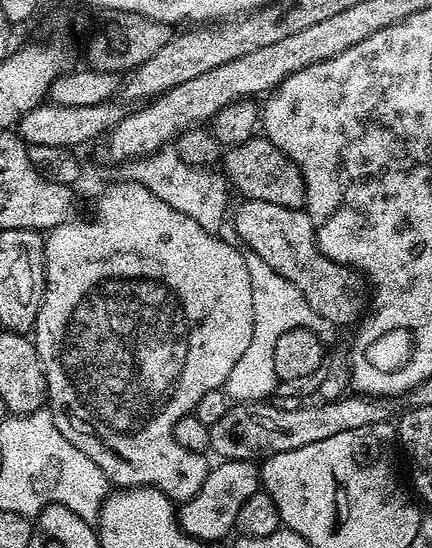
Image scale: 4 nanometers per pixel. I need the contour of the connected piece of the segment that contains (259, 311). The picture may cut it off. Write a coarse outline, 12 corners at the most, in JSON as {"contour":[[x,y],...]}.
{"contour":[[245,249],[253,330],[223,386],[233,403],[264,402],[275,369],[275,271]]}

